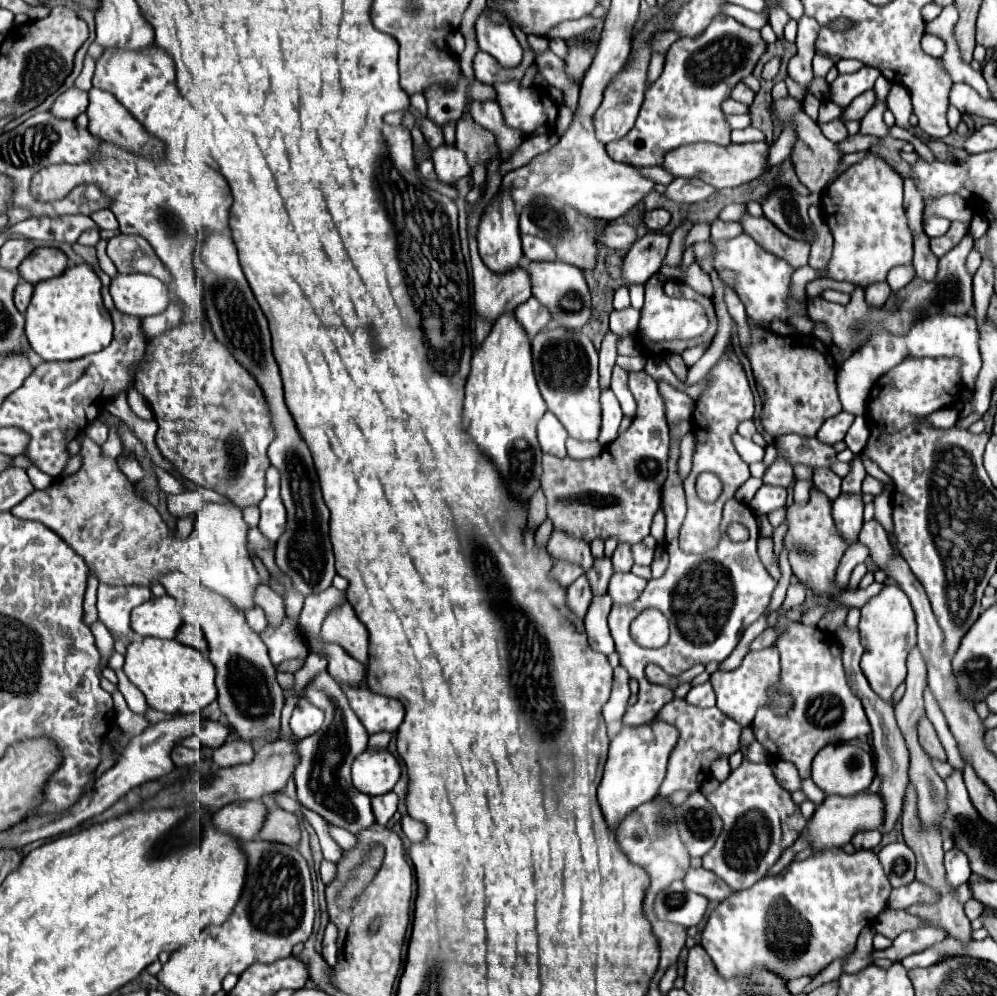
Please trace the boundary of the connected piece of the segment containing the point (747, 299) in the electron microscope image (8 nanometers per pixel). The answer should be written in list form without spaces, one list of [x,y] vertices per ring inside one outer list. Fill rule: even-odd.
[[[740,234],[732,240],[716,240],[714,244],[718,248],[714,256],[714,268],[718,272],[722,268],[730,268],[736,272],[736,292],[746,306],[746,314],[756,322],[756,326],[770,324],[774,318],[786,320],[790,314],[786,298],[790,296],[790,276],[794,268],[790,268],[786,260],[760,248],[748,234]]]

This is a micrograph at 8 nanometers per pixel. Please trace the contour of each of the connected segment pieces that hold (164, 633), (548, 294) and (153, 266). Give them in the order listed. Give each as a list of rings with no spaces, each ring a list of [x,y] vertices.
[[[172,596],[152,598],[132,610],[132,628],[140,636],[174,638],[182,626],[182,604]]]
[[[562,260],[554,262],[530,262],[528,264],[530,276],[532,276],[532,294],[538,298],[540,304],[544,304],[550,310],[550,324],[562,326],[566,330],[580,330],[588,324],[592,316],[592,302],[590,302],[590,290],[586,284],[586,278],[580,268],[566,264]]]
[[[118,234],[108,240],[108,256],[122,274],[144,273],[156,276],[170,288],[170,272],[158,260],[150,244],[140,236]]]

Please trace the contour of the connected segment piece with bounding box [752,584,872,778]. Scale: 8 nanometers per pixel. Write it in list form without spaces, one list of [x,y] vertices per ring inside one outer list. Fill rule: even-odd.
[[[802,584],[790,586],[782,602],[782,612],[774,624],[776,630],[784,630],[784,634],[780,634],[774,642],[780,652],[780,682],[776,684],[776,690],[792,696],[792,708],[784,716],[776,716],[770,706],[758,708],[752,730],[756,740],[772,758],[792,762],[802,778],[810,778],[810,764],[820,748],[832,742],[864,738],[872,732],[872,728],[860,700],[848,686],[842,666],[842,652],[838,650],[838,640],[834,634],[786,618],[786,612],[795,605],[801,605],[805,598],[806,588]]]

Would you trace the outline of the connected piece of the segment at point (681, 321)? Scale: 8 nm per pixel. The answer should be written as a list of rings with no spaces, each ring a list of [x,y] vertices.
[[[654,274],[646,282],[646,302],[642,308],[642,318],[640,318],[640,328],[644,332],[644,338],[648,338],[652,344],[662,342],[662,340],[688,340],[688,338],[698,338],[702,336],[702,324],[708,324],[708,316],[696,300],[686,300],[686,298],[670,298],[664,294],[662,284],[664,284],[662,274]]]

